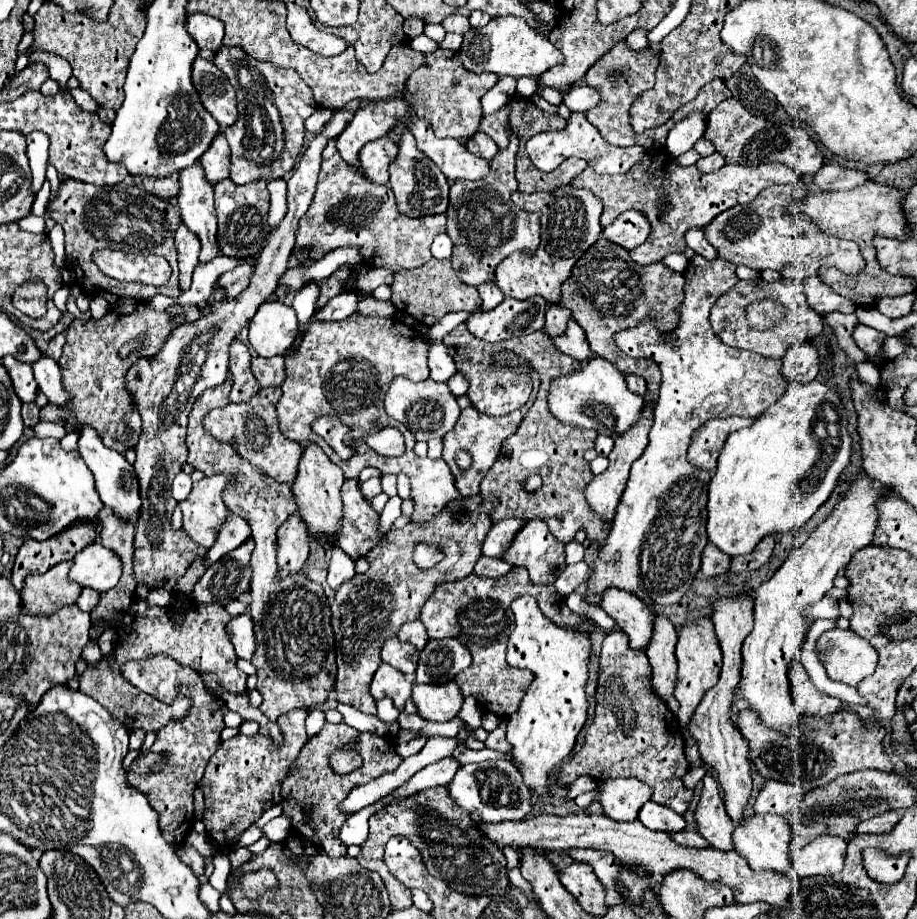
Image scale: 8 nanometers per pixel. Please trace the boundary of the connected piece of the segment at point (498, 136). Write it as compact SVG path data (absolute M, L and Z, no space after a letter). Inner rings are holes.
M502 107L500 111L492 113L492 115L486 115L480 123L480 129L490 135L496 145L500 149L506 149L508 143L510 143L510 127L508 127L508 107Z

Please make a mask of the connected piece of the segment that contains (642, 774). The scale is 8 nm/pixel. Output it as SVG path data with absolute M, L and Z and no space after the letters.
M614 629L606 635L600 653L600 671L598 671L598 689L596 689L596 719L592 721L584 747L562 765L560 783L570 785L580 775L590 775L596 781L616 779L616 777L634 777L646 783L652 789L652 801L670 807L678 815L684 815L688 809L694 791L686 789L682 777L690 771L690 765L684 755L684 735L676 715L666 707L664 701L654 701L652 685L646 685L646 653L634 651L628 645L626 633Z

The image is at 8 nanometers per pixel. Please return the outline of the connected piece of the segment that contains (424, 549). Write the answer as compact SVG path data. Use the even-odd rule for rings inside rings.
M420 543L420 545L416 545L416 549L414 549L414 561L416 561L416 565L418 565L420 569L428 569L428 567L436 565L440 559L442 559L442 553L440 553L436 547L432 547L432 545Z

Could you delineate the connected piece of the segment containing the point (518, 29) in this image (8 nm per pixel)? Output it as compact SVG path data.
M508 15L508 17L494 17L486 27L472 29L470 33L466 33L464 43L460 47L460 59L464 67L474 73L492 71L496 75L540 77L550 67L562 63L562 53L550 43L548 37L530 29L524 19Z

